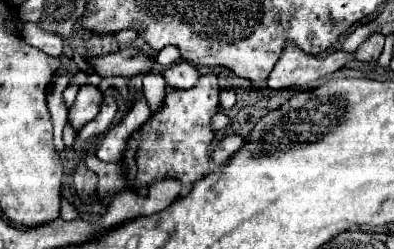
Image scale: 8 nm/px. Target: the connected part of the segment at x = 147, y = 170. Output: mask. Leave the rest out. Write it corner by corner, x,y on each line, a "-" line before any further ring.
202,74
198,84
190,90
172,90
164,98
164,106
160,112
156,112
138,132
132,134
128,148
124,152
124,170
130,180
130,188
150,184
160,178
176,178
186,186
192,186
196,180
206,176
210,172
210,142
214,138
214,130
210,128
210,120
218,110
218,76
216,74

